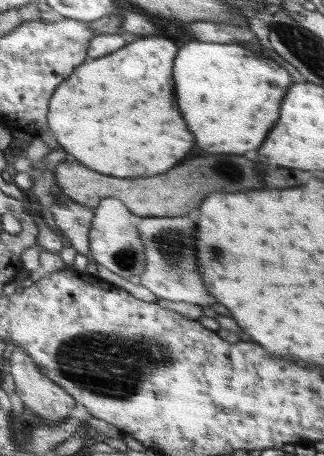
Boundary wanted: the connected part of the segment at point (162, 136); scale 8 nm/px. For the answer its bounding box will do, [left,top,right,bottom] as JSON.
[48,36,194,178]

